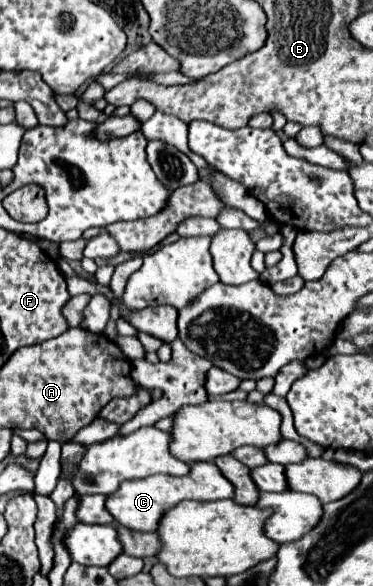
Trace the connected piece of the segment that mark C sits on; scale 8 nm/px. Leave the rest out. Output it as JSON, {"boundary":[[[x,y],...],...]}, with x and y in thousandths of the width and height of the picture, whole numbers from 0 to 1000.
{"boundary":[[[571,787],[555,790],[512,790],[512,807],[501,814],[464,814],[464,811],[405,811],[373,821],[335,821],[308,841],[287,848],[287,869],[308,882],[308,889],[351,906],[405,906],[416,910],[437,875],[496,852],[523,855],[587,855],[619,852],[630,841],[625,824],[598,814]]]}

